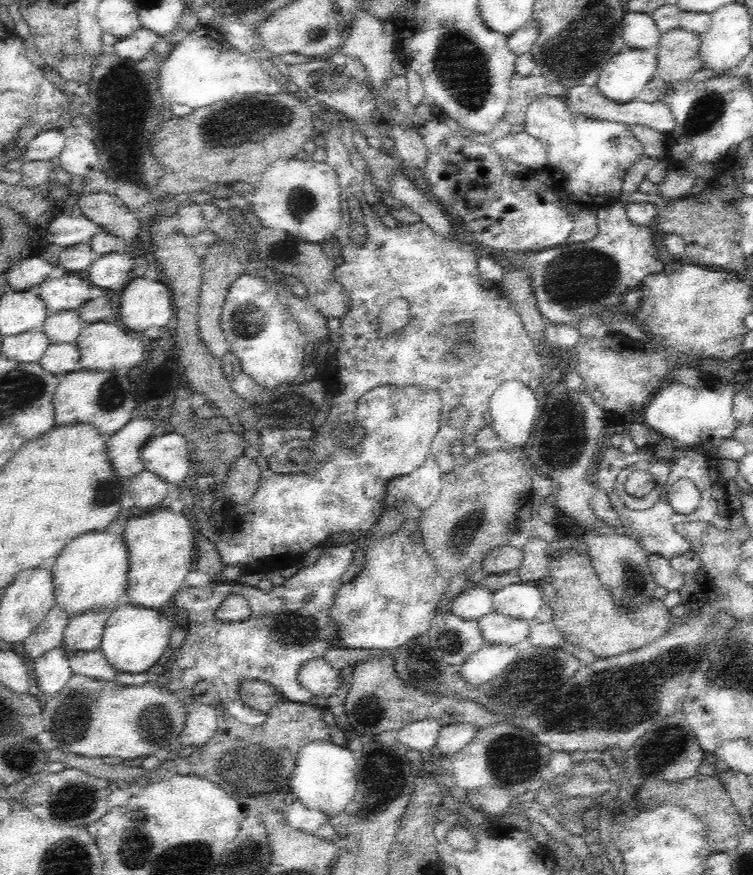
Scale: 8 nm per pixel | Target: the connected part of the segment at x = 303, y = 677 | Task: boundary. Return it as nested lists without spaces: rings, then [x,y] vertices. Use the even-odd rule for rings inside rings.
[[[320,656],[304,664],[298,680],[300,685],[313,695],[328,698],[340,688],[342,675],[340,669],[334,668],[323,656]]]

